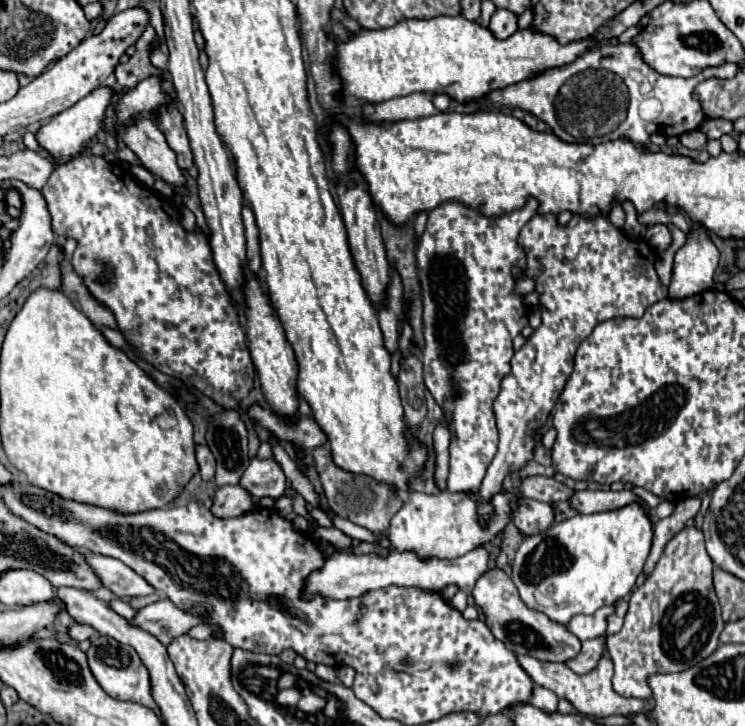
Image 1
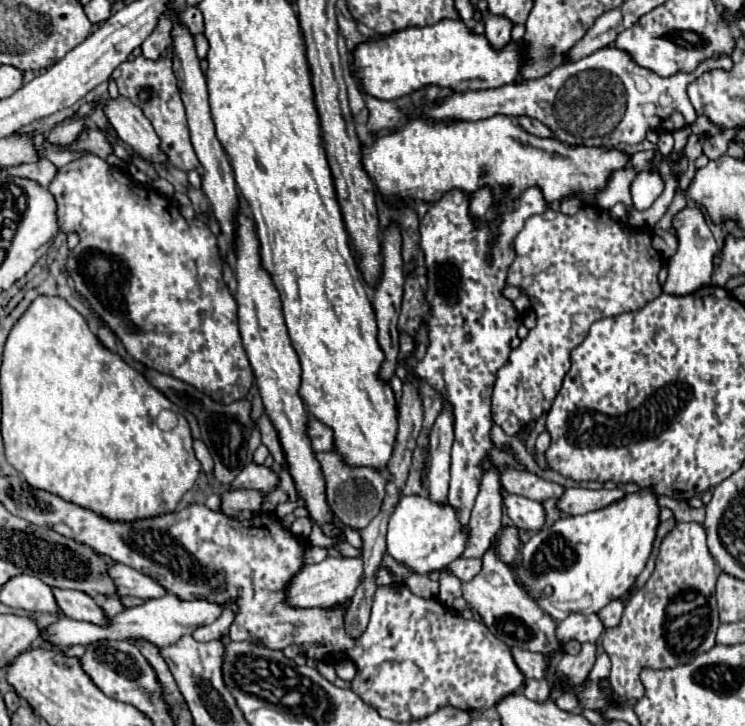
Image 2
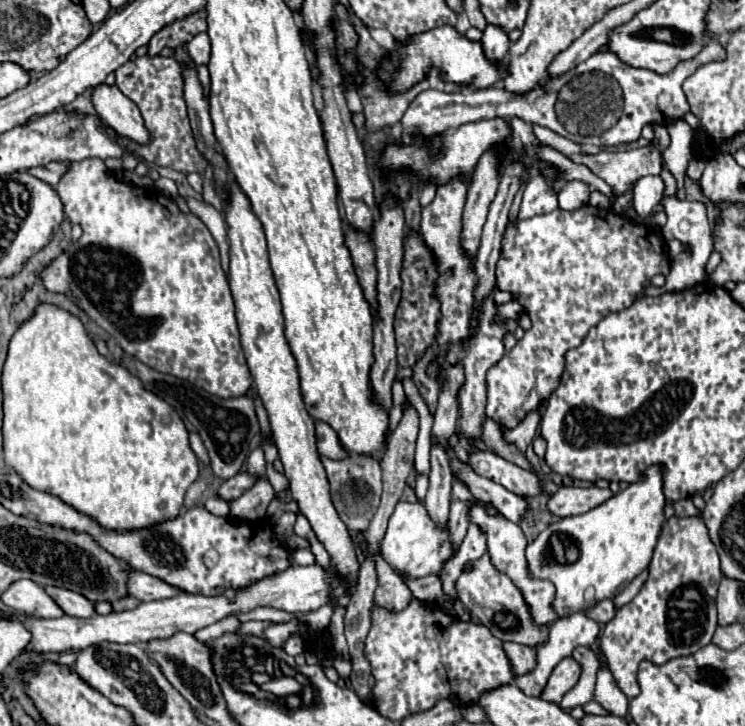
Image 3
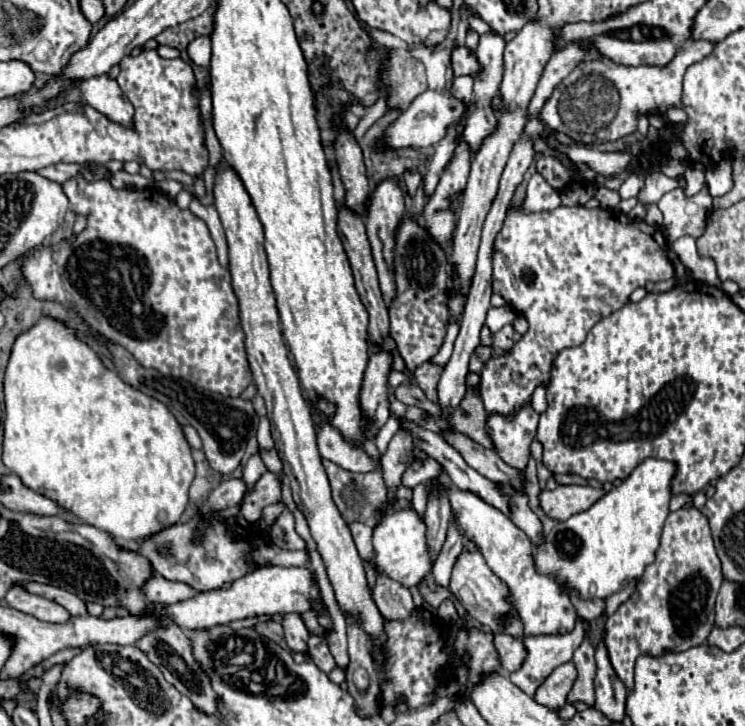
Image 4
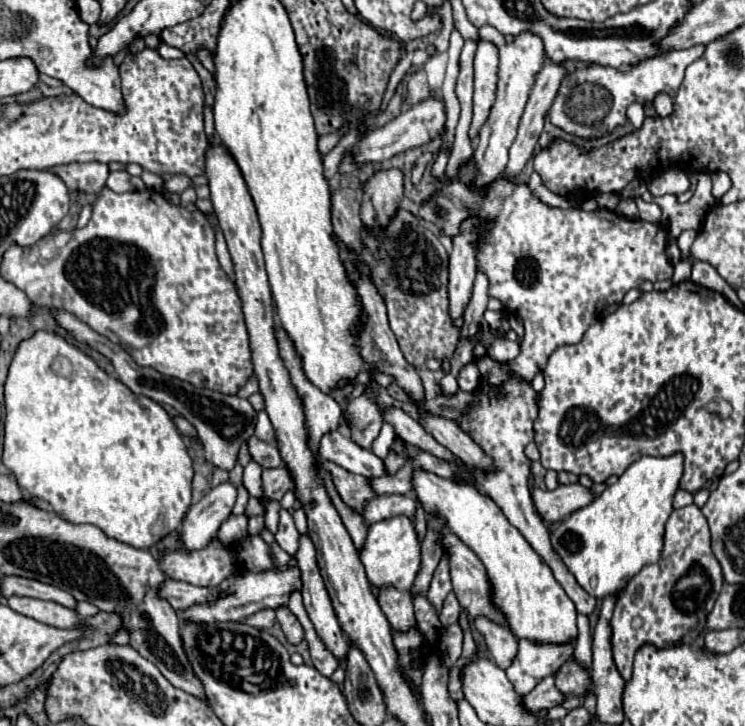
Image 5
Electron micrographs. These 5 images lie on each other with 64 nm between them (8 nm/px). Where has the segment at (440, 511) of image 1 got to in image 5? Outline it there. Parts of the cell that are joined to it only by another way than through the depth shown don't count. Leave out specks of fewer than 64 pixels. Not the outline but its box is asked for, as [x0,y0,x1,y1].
[360,518,420,590]

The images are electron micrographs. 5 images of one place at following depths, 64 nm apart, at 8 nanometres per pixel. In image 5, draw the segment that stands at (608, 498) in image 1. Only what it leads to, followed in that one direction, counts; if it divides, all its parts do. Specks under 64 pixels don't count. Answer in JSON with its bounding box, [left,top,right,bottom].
[532,484,594,522]

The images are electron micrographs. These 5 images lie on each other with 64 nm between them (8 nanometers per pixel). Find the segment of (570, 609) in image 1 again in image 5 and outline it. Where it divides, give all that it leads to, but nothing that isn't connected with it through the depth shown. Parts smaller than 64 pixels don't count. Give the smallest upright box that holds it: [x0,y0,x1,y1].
[552,454,684,598]

